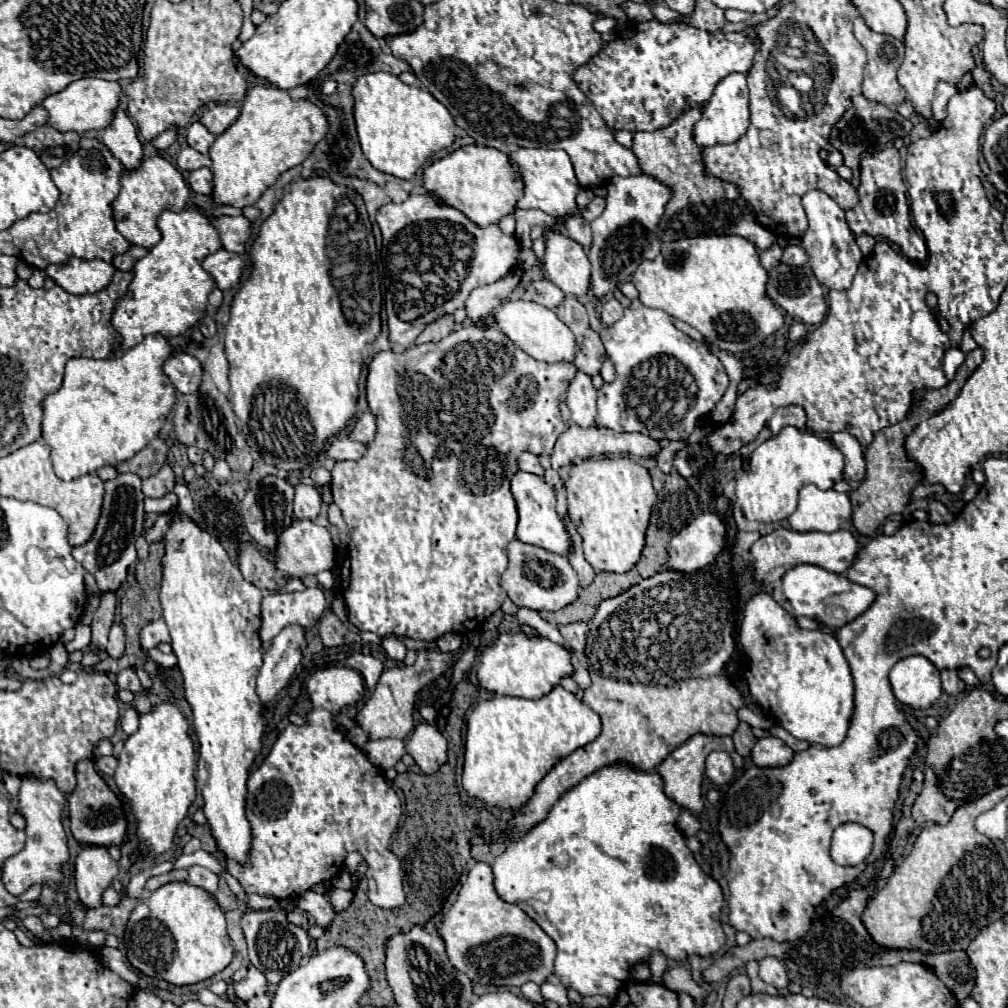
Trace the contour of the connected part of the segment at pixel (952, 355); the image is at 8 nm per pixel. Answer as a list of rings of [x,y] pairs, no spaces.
[[[951,348],[949,352],[945,352],[943,372],[945,372],[947,380],[953,380],[953,378],[955,378],[955,372],[957,372],[957,368],[963,364],[963,360],[965,360],[965,354],[963,354],[959,348]]]

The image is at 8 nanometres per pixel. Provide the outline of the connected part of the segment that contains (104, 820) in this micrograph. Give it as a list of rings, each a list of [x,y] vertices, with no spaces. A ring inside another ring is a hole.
[[[81,760],[75,766],[77,788],[69,796],[69,818],[71,834],[81,844],[101,844],[101,846],[119,846],[125,840],[125,814],[119,798],[109,790],[105,780],[93,768],[93,760]]]

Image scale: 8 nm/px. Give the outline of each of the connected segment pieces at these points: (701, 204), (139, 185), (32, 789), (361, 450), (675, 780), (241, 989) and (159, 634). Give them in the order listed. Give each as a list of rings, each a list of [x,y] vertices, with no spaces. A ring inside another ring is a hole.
[[[699,110],[685,112],[661,130],[637,132],[633,136],[631,150],[639,160],[641,172],[671,188],[671,200],[667,202],[665,214],[657,226],[657,238],[661,242],[675,242],[691,236],[735,234],[747,238],[759,250],[767,250],[775,242],[775,236],[753,220],[751,208],[745,204],[745,200],[741,200],[737,188],[733,188],[733,184],[725,184],[723,180],[705,176],[701,168],[701,148],[693,144],[693,124],[699,118]]]
[[[153,156],[153,158],[141,160],[139,168],[123,172],[121,192],[113,200],[111,208],[113,208],[117,232],[123,234],[135,246],[151,248],[153,244],[157,244],[161,240],[161,234],[155,226],[157,216],[163,210],[181,212],[187,202],[189,202],[189,186],[185,184],[181,172],[177,168],[173,168],[165,158]]]
[[[23,776],[23,784],[19,790],[19,812],[27,822],[27,842],[25,848],[17,856],[11,856],[3,866],[3,882],[13,896],[23,894],[33,884],[49,884],[55,890],[59,888],[59,882],[63,878],[61,866],[69,860],[67,836],[61,824],[63,806],[65,796],[57,790],[57,786],[51,780]]]
[[[347,436],[331,438],[329,446],[325,448],[325,456],[333,460],[359,460],[363,454],[365,454],[365,444],[357,444]]]
[[[693,736],[679,748],[675,748],[659,766],[657,774],[663,778],[663,790],[665,794],[677,802],[679,806],[687,808],[695,818],[701,818],[701,780],[703,780],[703,768],[705,768],[705,756],[713,750],[723,750],[730,754],[736,769],[744,768],[744,758],[737,753],[733,740],[729,736]]]
[[[249,966],[247,976],[241,982],[233,982],[233,988],[235,988],[237,998],[241,998],[241,1000],[249,1000],[249,998],[263,994],[263,992],[271,994],[271,988],[265,984],[265,976],[253,966]]]
[[[163,618],[149,622],[143,630],[141,630],[141,648],[149,650],[161,642],[169,642],[169,632],[167,632],[167,624],[163,622]]]

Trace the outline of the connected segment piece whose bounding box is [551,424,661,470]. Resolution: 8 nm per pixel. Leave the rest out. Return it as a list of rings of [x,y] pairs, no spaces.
[[[577,424],[569,426],[569,430],[565,430],[559,438],[557,438],[557,444],[553,448],[553,454],[551,454],[551,464],[553,468],[561,468],[565,464],[575,462],[575,460],[585,460],[585,458],[593,458],[593,456],[613,456],[613,454],[631,454],[631,456],[639,456],[639,458],[655,458],[659,454],[659,442],[645,436],[645,434],[639,434],[639,432],[613,432],[613,430],[607,430],[607,428],[597,428],[597,426],[591,426],[591,428],[579,428]]]

